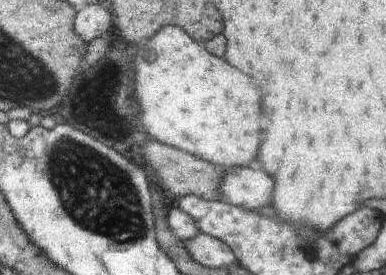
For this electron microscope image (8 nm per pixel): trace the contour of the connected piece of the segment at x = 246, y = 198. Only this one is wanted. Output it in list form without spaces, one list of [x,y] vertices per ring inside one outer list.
[[[230,167],[226,172],[220,185],[220,200],[249,210],[270,205],[274,197],[274,177],[264,169]]]

